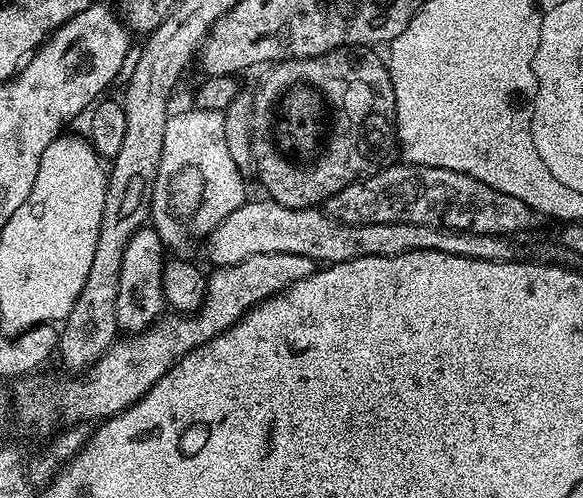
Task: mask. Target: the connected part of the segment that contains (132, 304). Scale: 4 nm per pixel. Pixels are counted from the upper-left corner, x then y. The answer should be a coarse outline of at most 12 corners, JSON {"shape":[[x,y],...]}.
{"shape":[[131,235],[119,270],[117,328],[142,333],[166,312],[167,246]]}

